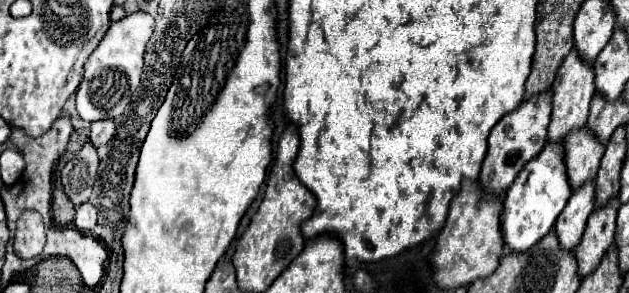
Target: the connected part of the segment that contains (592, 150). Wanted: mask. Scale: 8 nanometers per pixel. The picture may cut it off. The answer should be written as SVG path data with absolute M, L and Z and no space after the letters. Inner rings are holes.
M587 128L579 130L579 134L571 134L567 142L563 144L565 148L565 168L567 168L567 178L571 190L579 190L583 184L593 182L599 170L599 162L603 158L605 146L599 146L593 142L591 134L587 134Z

